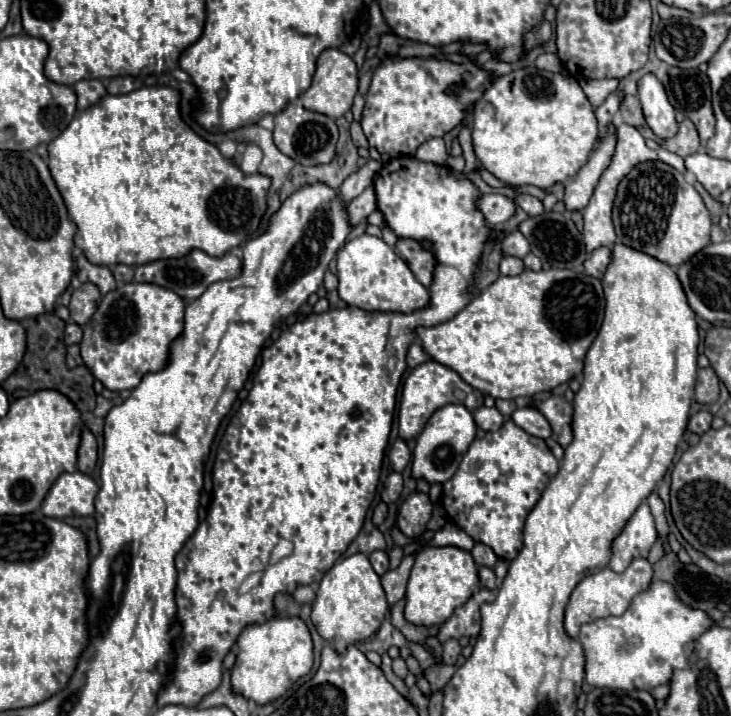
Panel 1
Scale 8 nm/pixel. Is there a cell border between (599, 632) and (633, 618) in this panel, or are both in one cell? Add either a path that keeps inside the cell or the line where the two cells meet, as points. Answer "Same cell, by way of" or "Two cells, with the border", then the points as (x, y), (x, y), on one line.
Same cell, by way of (604, 626)

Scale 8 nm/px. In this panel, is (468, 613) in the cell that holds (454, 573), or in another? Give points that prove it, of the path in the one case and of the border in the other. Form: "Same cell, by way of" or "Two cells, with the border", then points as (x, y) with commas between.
Two cells, with the border (438, 626), (447, 621), (459, 606), (467, 603), (468, 599), (481, 588)

